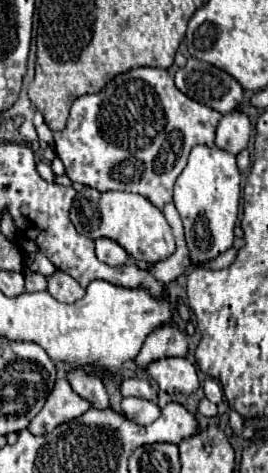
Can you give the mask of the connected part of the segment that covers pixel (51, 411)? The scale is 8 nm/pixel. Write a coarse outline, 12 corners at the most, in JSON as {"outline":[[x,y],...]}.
{"outline":[[57,379],[29,431],[45,435],[77,419],[91,403],[75,395],[67,379]]}

